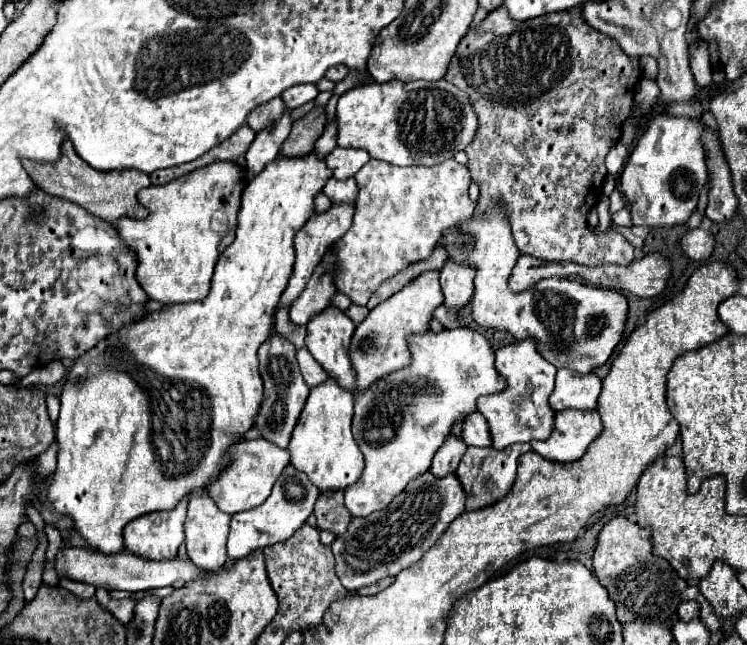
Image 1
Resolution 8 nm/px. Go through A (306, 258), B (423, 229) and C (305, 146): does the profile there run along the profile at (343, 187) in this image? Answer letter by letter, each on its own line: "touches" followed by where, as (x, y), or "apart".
A: touches (343, 203)
B: touches (357, 190)
C: apart

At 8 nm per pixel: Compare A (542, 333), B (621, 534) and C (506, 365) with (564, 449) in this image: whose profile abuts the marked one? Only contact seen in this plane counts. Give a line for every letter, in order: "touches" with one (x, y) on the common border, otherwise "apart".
A: apart
B: apart
C: touches (549, 433)

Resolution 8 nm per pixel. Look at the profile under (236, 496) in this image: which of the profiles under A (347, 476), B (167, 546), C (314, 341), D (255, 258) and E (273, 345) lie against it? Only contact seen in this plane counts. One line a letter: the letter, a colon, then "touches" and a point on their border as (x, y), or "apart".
A: touches (289, 455)
B: apart
C: apart
D: touches (215, 477)
E: touches (273, 443)

